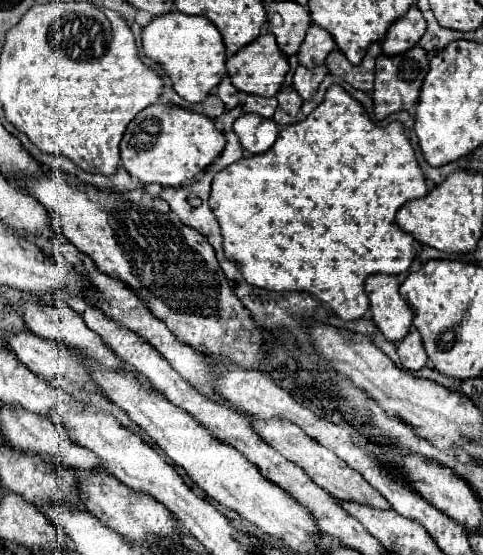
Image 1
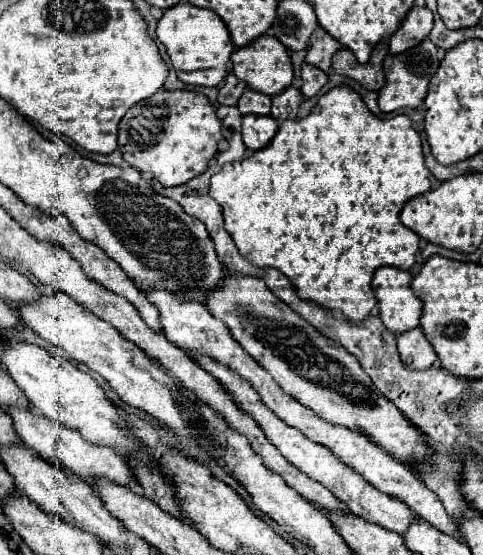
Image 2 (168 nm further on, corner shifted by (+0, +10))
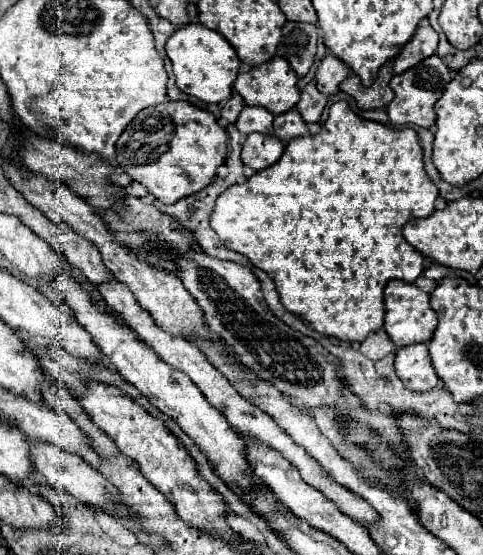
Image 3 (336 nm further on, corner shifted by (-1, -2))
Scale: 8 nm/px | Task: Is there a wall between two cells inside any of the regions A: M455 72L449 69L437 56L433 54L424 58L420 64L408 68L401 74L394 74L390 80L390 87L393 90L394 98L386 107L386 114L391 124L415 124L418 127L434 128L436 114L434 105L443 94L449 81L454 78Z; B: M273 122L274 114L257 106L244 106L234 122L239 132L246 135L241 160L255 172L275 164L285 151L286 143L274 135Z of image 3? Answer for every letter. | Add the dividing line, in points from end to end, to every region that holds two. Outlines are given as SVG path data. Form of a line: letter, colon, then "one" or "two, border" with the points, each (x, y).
A: one
B: two, border (246, 135), (251, 132), (273, 135)

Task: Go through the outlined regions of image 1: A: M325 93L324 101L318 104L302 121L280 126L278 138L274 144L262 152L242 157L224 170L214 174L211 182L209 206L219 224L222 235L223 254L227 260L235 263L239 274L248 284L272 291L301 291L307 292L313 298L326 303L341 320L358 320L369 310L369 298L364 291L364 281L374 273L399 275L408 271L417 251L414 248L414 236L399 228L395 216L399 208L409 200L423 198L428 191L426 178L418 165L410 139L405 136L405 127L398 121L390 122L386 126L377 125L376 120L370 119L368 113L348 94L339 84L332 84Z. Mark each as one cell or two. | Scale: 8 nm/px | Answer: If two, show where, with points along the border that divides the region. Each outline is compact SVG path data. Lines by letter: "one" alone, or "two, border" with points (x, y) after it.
A: one

